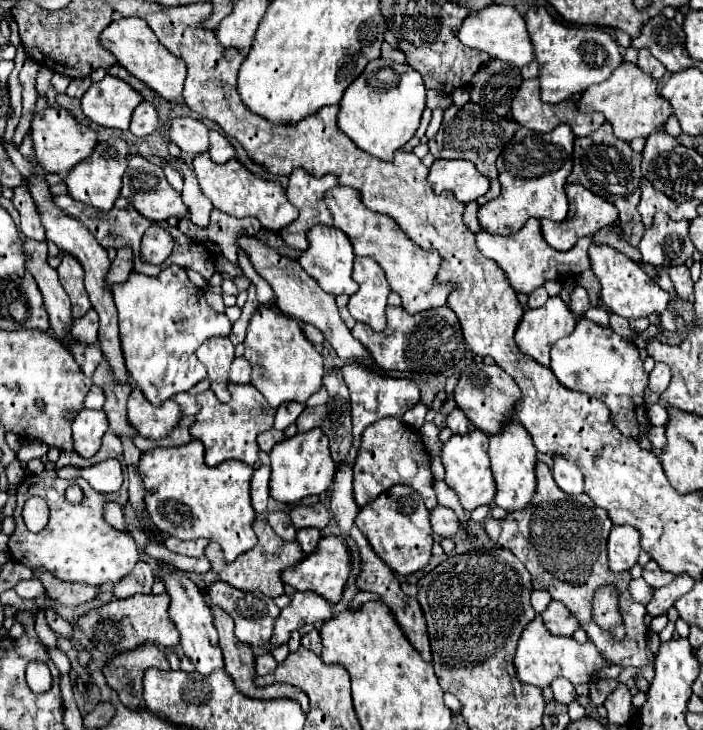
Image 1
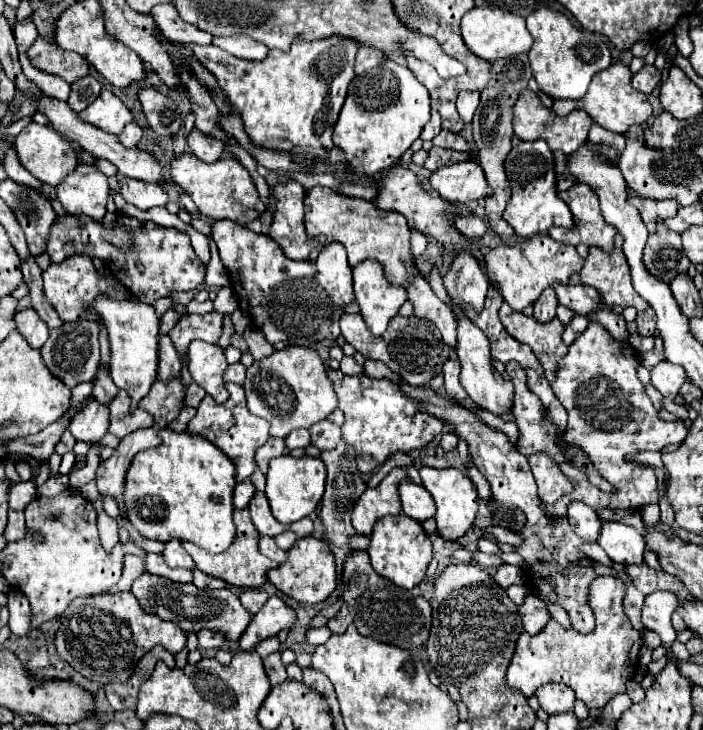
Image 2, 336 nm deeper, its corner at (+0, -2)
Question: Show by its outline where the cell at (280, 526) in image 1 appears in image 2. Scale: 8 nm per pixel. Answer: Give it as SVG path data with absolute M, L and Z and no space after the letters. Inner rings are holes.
M261 538L259 540L259 552L263 554L263 556L267 556L267 558L271 558L271 560L275 560L275 562L285 562L287 560L287 554L275 544L275 540L273 538Z

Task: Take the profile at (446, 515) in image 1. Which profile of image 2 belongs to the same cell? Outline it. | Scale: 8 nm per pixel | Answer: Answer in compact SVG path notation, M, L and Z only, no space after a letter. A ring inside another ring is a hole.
M403 480L399 484L399 498L401 498L403 512L419 522L435 516L435 502L421 484Z

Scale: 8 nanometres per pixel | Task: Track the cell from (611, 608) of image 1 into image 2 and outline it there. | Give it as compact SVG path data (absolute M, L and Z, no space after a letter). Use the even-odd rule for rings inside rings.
M615 576L595 578L591 586L591 602L595 610L596 624L595 630L589 634L579 634L573 628L567 630L555 620L547 622L551 616L545 604L535 596L527 596L519 606L525 632L519 634L515 654L507 668L507 686L523 692L523 696L529 698L543 684L563 682L577 694L579 700L585 702L587 708L603 708L615 694L625 692L627 680L637 670L643 640L639 630L631 626L627 614L623 612L623 596L625 596L625 584L621 578Z

